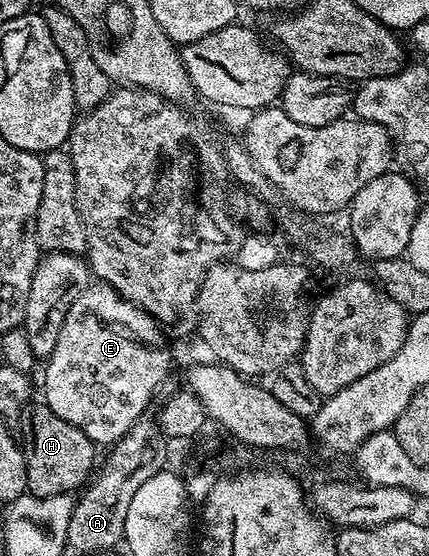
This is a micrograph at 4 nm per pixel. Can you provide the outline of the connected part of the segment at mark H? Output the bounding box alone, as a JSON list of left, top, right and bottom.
[16,402,96,495]

